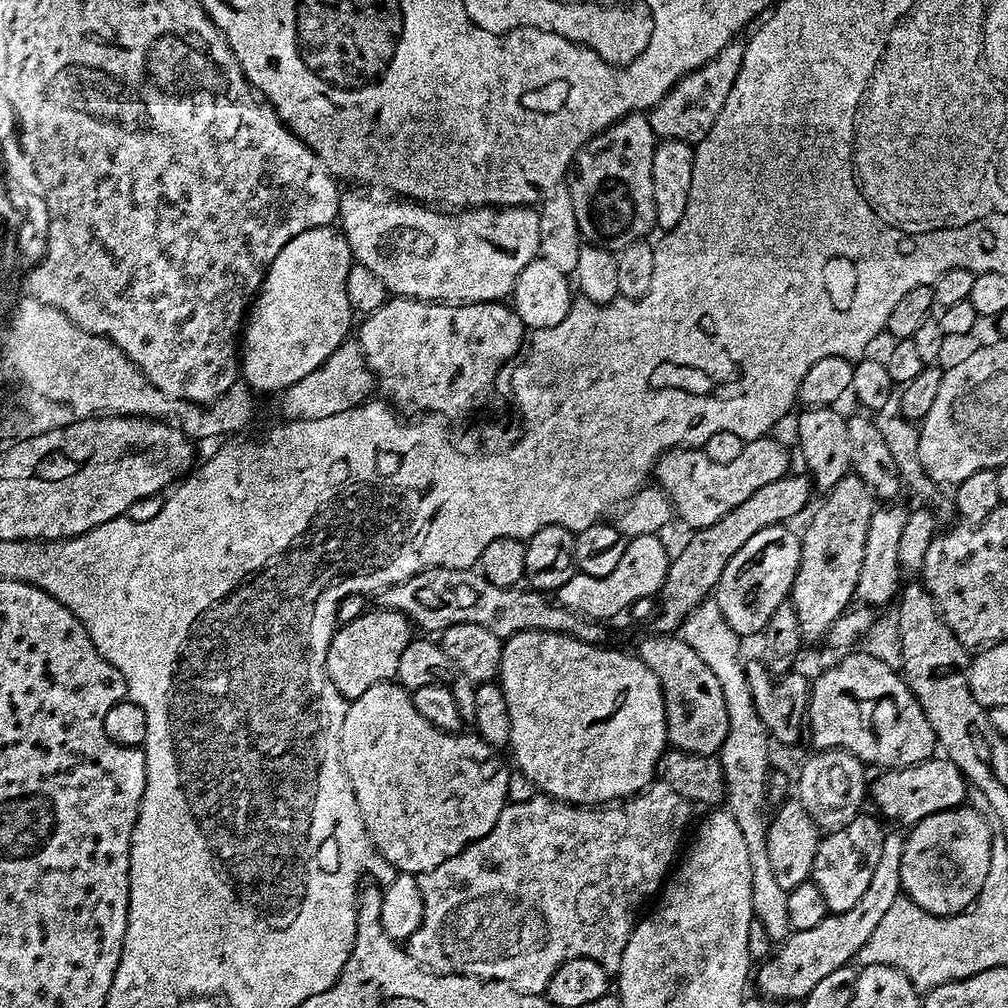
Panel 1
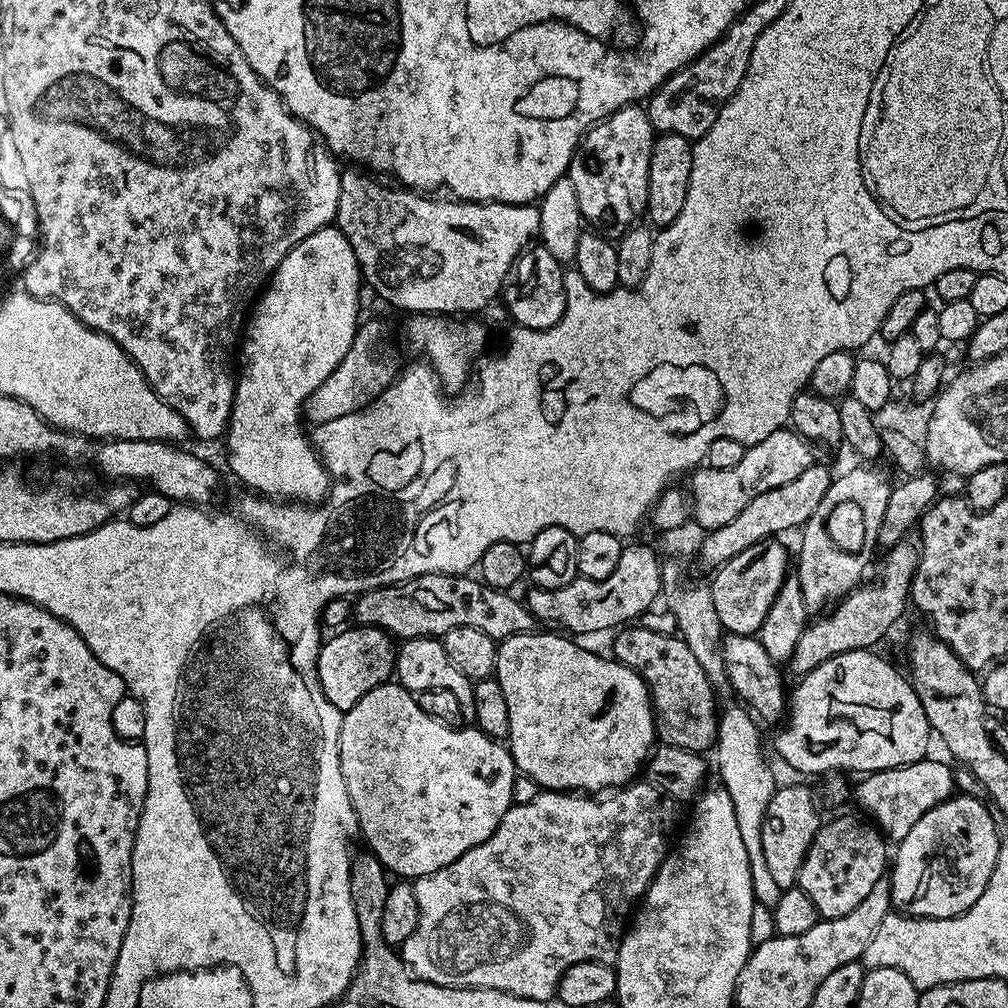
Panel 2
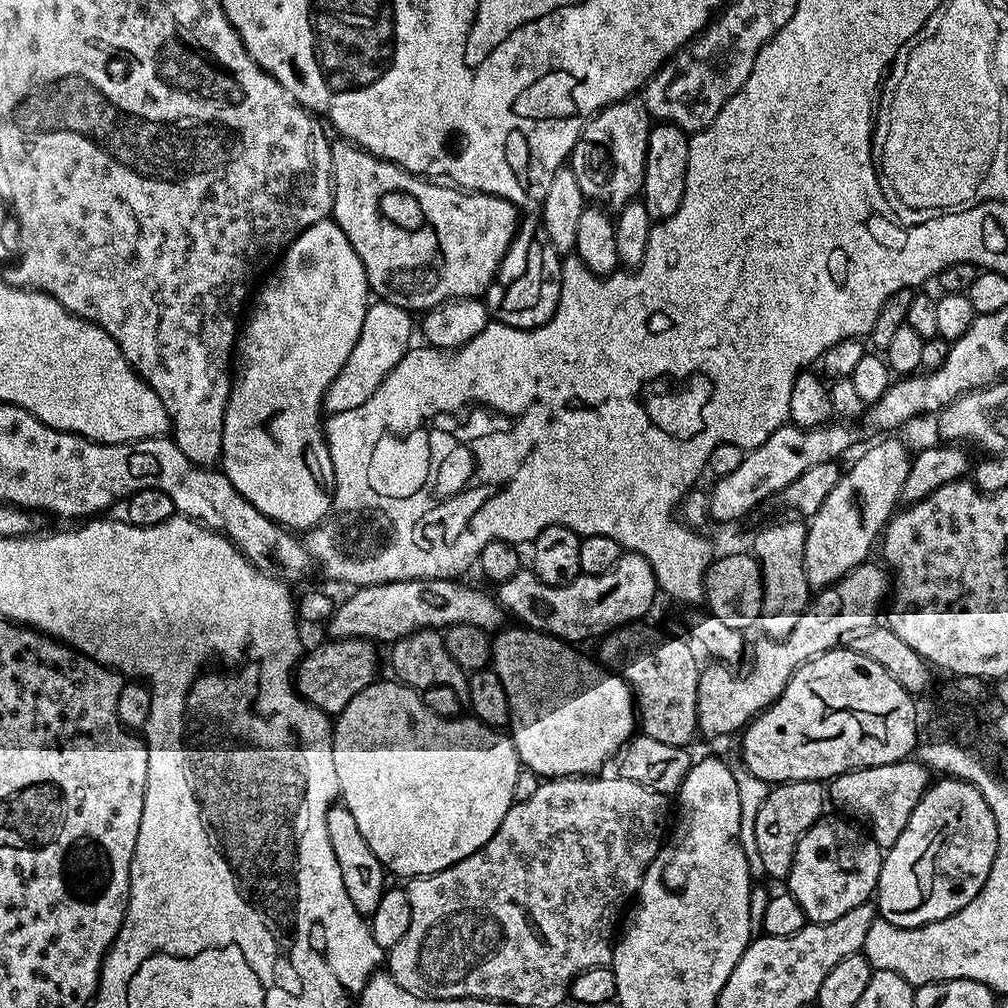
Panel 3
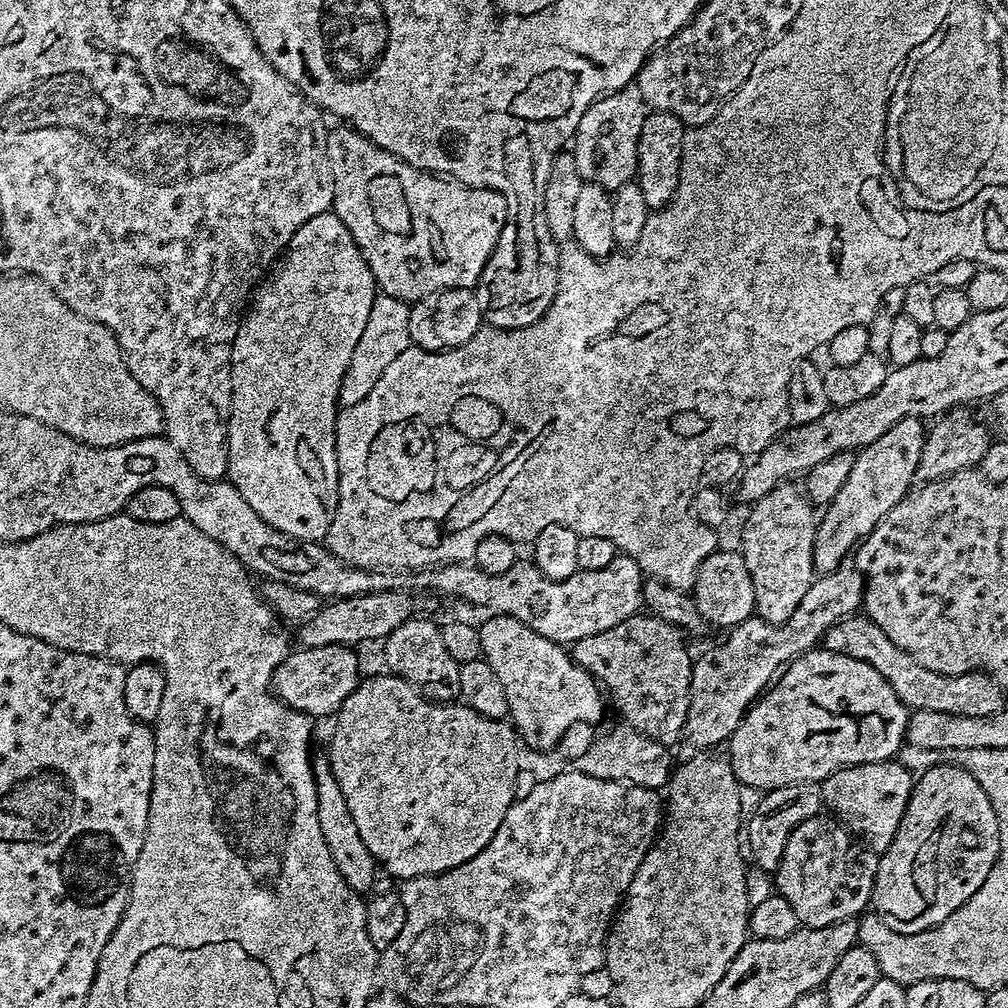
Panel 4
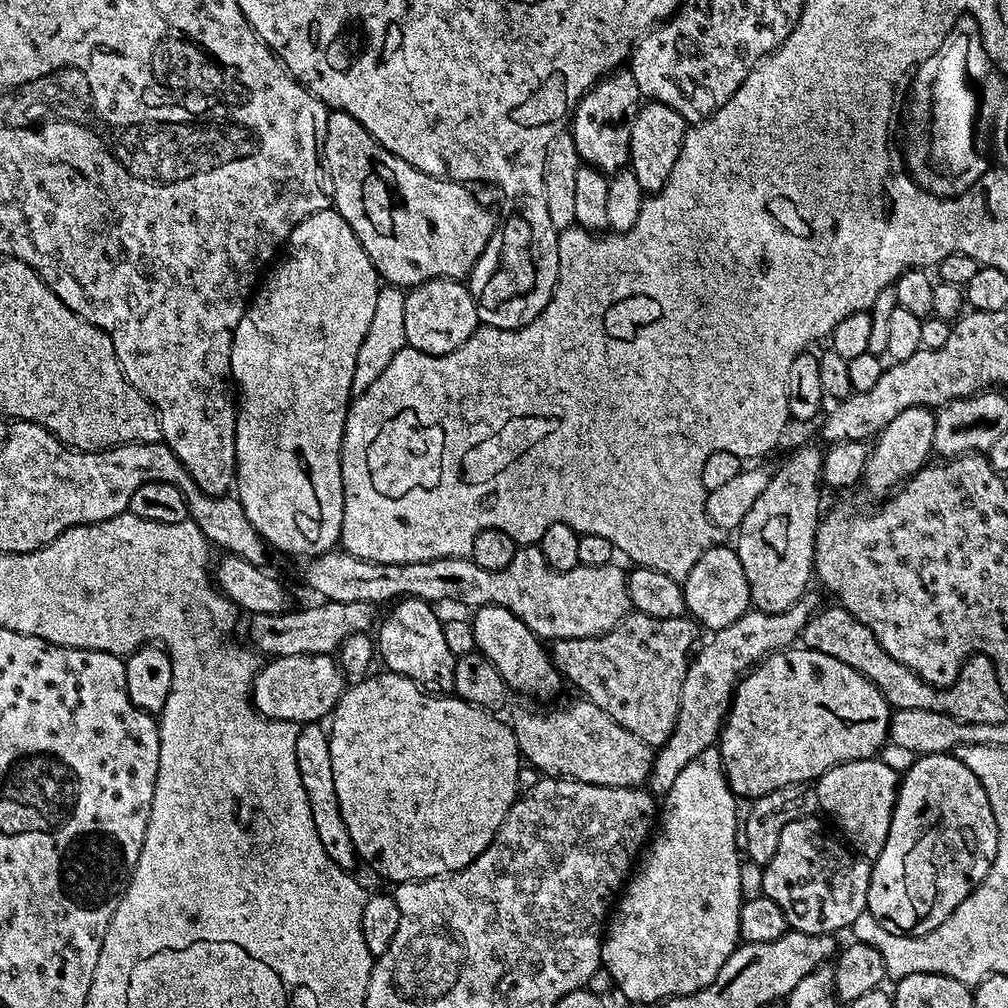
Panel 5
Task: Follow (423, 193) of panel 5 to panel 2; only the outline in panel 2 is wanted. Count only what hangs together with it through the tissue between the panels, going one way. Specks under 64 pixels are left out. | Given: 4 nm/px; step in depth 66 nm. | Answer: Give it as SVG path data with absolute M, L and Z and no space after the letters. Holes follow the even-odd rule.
M347 170L341 171L340 173L340 197L338 198L338 210L336 211L336 218L334 221L335 227L340 229L340 232L346 239L350 242L350 246L354 250L356 255L356 261L360 264L360 275L368 284L385 300L388 304L393 304L396 308L401 308L402 311L408 312L407 314L480 314L484 307L491 302L492 299L499 297L501 295L502 289L505 287L506 281L509 279L510 273L513 271L514 265L517 260L520 259L522 253L537 239L538 233L540 231L540 209L539 207L533 206L532 204L494 204L491 202L461 202L455 198L447 198L448 200L431 200L433 197L428 194L421 194L416 190L405 190L403 187L395 186L396 188L387 188L384 184L379 184L376 179L371 175L365 174L360 170L352 170L356 172L347 172Z

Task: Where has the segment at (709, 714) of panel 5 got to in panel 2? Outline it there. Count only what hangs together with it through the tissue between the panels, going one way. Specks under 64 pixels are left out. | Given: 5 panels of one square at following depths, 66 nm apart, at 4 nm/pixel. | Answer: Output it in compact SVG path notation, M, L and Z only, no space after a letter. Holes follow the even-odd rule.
M908 543L891 545L884 569L880 572L880 584L876 580L870 581L871 579L861 583L859 588L849 592L835 607L808 624L802 638L798 638L796 652L790 661L790 667L797 674L813 672L822 662L838 654L859 648L871 649L899 622L904 607L909 607L912 580L916 577L916 567L920 561L917 545Z

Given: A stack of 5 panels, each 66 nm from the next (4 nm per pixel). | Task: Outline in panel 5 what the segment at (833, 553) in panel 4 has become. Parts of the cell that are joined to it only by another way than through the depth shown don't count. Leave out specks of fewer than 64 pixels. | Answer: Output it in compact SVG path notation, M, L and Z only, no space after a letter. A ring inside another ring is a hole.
M907 408L875 437L862 479L862 487L864 486L870 495L884 498L895 493L903 481L909 480L913 474L929 463L933 455L935 421L936 412L933 409Z

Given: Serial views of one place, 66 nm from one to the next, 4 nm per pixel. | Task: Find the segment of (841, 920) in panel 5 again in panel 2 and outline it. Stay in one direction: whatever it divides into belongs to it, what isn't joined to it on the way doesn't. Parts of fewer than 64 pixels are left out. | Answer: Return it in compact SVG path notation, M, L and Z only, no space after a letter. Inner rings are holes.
M840 816L829 824L828 821L821 823L802 864L798 881L806 898L814 902L819 919L831 922L850 914L850 910L870 894L870 890L878 887L883 876L885 879L890 864L890 844L879 827L868 824L852 816Z

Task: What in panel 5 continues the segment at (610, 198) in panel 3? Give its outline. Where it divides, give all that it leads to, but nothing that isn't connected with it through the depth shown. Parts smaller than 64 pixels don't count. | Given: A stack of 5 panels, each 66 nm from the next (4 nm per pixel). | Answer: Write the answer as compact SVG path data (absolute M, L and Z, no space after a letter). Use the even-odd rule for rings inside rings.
M617 70L596 81L596 85L576 103L576 111L570 116L570 131L574 138L574 146L578 150L581 161L589 168L611 174L621 171L629 163L630 130L632 123L642 107L642 97L638 90L638 82L634 82L631 70Z

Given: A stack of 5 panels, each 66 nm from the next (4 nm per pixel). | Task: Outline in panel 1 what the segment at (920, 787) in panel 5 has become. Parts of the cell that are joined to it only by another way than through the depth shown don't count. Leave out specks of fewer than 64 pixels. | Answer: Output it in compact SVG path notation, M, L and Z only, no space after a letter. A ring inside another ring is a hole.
M959 806L945 812L930 814L907 833L904 841L900 875L903 891L919 911L928 912L931 916L947 918L969 911L980 897L987 870L990 869L993 829L988 828L987 822L974 809L966 807Z

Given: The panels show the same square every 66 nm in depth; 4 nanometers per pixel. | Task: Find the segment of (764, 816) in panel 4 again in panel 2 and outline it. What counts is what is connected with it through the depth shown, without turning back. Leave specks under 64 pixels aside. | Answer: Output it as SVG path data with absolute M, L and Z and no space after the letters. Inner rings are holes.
M788 784L785 788L784 785L777 787L770 798L770 806L766 806L766 818L762 818L758 833L762 836L763 857L766 858L767 869L782 890L797 887L802 864L821 823L822 817L816 809L816 800L806 785Z

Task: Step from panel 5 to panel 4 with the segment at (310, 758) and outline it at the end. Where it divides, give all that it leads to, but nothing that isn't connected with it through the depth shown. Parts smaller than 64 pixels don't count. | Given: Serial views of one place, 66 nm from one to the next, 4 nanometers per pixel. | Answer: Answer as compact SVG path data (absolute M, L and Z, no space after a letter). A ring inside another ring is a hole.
M327 755L312 756L312 777L318 798L318 827L322 830L326 850L330 850L330 858L334 858L334 866L338 866L338 874L342 874L346 886L350 886L356 892L371 893L378 865L370 850L366 850L366 842L362 842L358 826L354 826L354 814L350 814L350 806L346 806L346 794L342 794L342 786L338 786L338 778L332 771L332 762Z

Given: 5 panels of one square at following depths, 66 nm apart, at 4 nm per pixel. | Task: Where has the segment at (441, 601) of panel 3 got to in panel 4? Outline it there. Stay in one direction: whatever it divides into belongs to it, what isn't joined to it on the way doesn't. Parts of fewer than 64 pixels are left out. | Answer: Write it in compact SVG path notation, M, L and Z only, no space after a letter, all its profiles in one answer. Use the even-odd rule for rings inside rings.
M404 590L371 592L325 603L308 622L298 628L301 640L299 643L306 648L335 644L352 648L356 644L366 643L367 640L383 642L391 632L398 630L398 626L417 615L416 604L407 595L411 596Z

